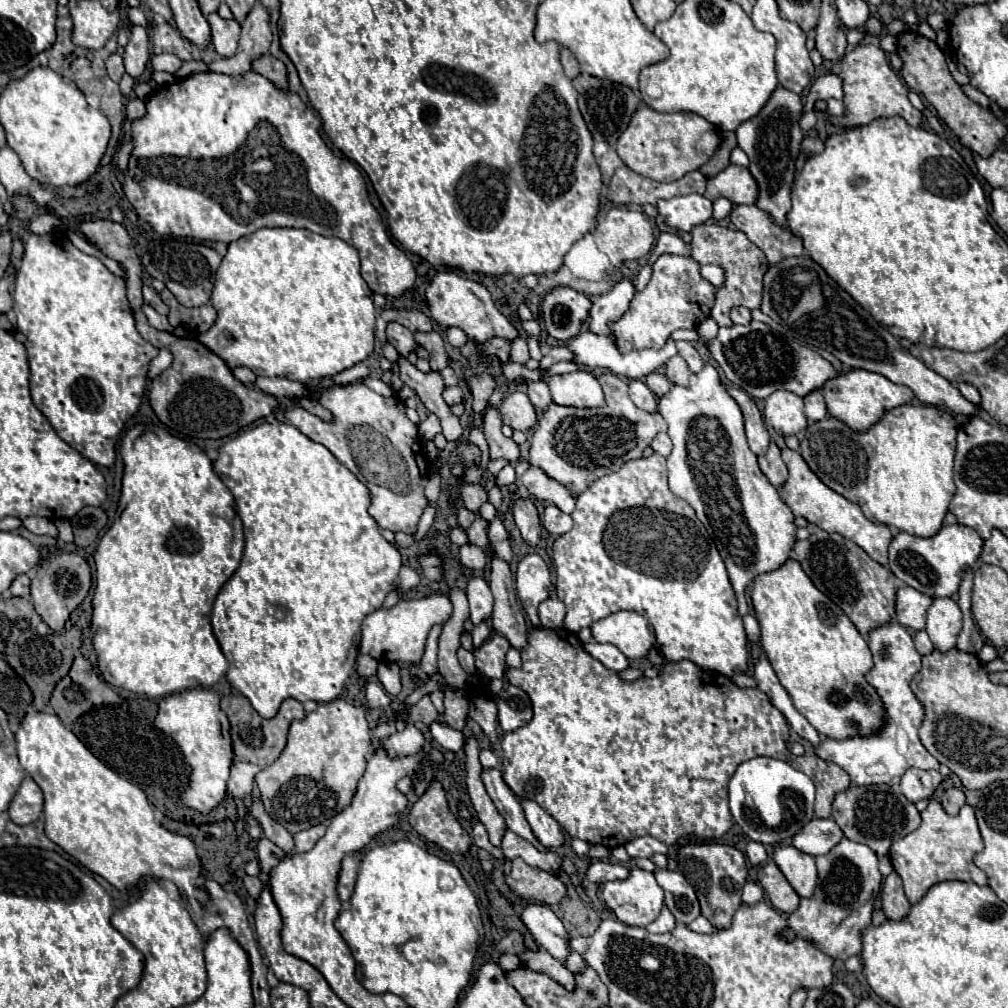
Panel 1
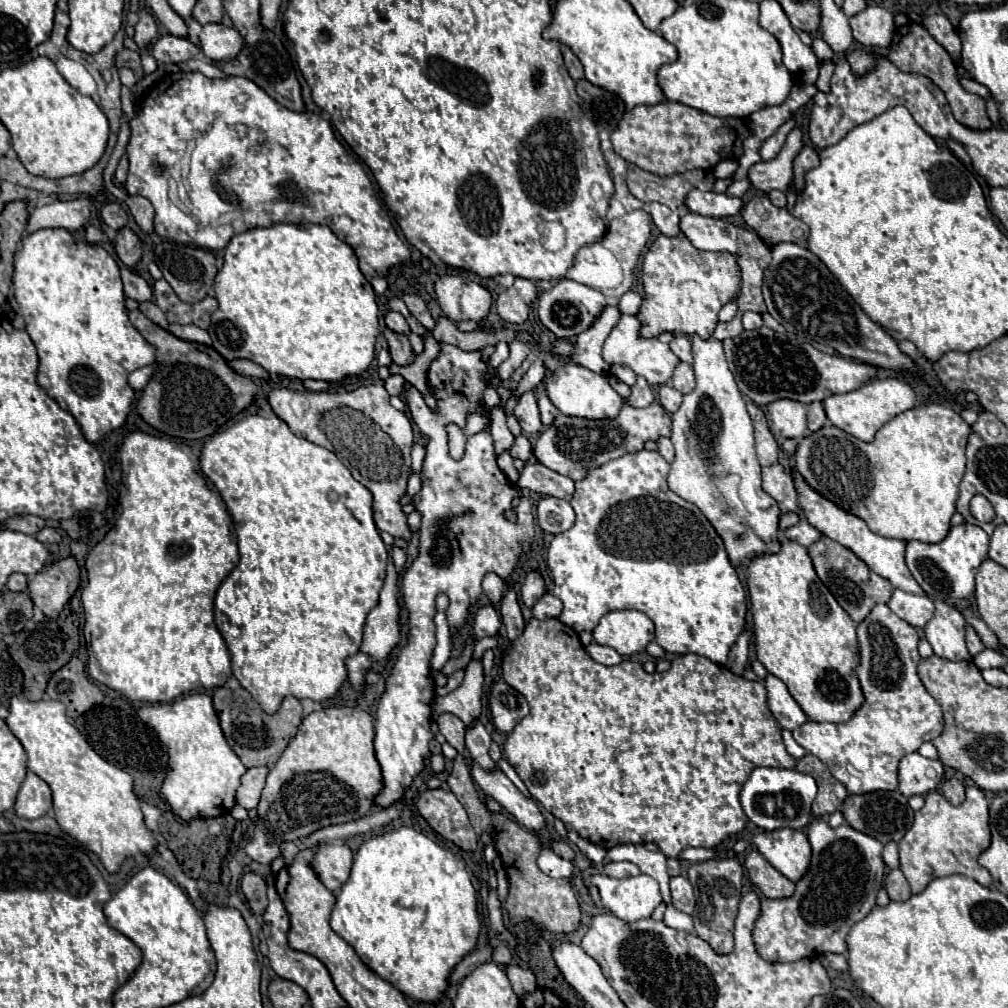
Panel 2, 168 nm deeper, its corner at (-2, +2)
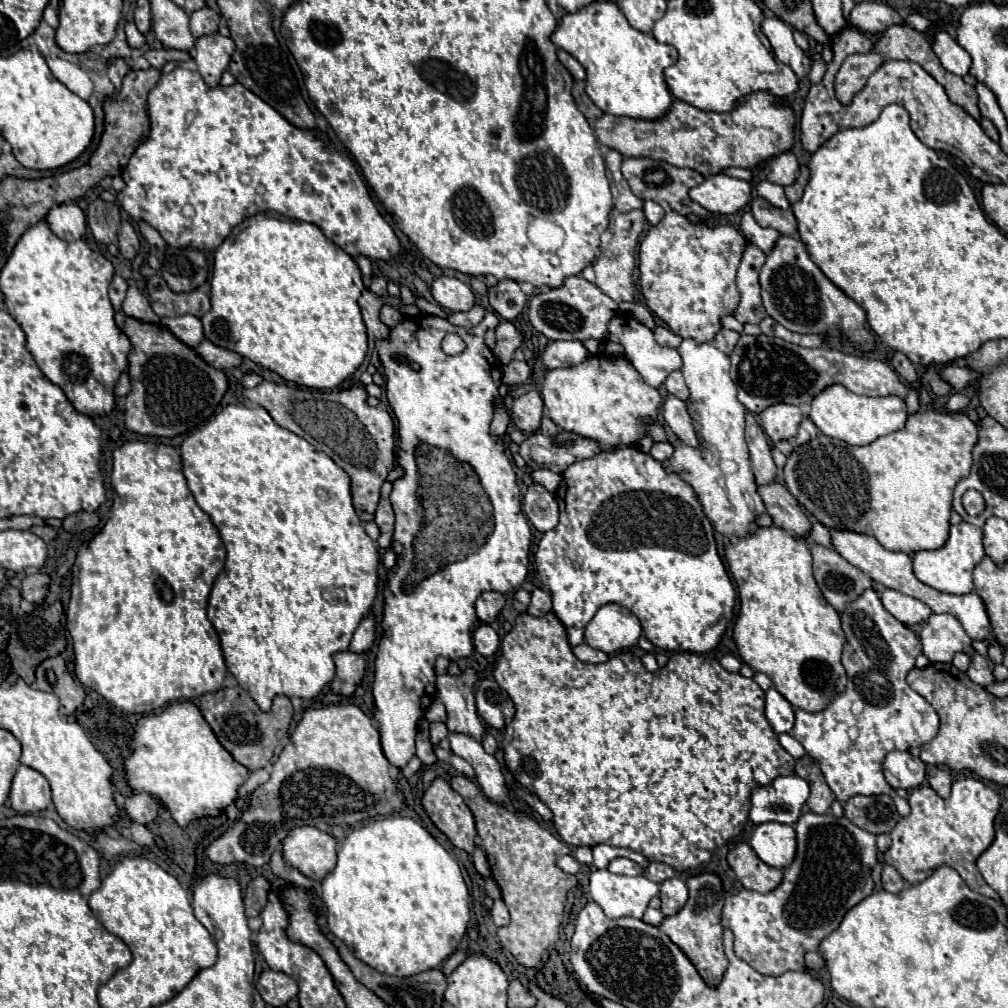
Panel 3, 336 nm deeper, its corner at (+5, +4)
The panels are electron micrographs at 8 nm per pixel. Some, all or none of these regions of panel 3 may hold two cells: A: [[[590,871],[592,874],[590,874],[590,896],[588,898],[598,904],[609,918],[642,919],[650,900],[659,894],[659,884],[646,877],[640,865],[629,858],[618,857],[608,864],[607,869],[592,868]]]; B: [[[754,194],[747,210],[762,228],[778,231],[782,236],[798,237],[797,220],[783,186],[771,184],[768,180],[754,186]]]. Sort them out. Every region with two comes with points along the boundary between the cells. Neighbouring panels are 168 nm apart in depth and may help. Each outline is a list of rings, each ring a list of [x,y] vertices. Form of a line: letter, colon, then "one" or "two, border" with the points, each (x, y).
A: two, border (607, 869), (616, 874), (637, 875), (643, 873)
B: two, border (755, 193), (765, 197), (773, 205), (789, 208)

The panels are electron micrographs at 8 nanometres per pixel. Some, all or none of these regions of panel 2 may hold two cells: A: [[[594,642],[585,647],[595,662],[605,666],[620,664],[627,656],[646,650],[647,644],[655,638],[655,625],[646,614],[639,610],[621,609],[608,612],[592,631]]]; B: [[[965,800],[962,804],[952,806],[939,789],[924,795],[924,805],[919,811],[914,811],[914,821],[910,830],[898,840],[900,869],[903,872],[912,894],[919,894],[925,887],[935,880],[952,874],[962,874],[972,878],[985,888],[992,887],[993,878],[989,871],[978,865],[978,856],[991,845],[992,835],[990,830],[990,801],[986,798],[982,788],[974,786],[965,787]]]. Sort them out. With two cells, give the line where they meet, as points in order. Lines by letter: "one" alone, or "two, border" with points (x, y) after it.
A: two, border (594, 641), (612, 647), (624, 657)
B: one

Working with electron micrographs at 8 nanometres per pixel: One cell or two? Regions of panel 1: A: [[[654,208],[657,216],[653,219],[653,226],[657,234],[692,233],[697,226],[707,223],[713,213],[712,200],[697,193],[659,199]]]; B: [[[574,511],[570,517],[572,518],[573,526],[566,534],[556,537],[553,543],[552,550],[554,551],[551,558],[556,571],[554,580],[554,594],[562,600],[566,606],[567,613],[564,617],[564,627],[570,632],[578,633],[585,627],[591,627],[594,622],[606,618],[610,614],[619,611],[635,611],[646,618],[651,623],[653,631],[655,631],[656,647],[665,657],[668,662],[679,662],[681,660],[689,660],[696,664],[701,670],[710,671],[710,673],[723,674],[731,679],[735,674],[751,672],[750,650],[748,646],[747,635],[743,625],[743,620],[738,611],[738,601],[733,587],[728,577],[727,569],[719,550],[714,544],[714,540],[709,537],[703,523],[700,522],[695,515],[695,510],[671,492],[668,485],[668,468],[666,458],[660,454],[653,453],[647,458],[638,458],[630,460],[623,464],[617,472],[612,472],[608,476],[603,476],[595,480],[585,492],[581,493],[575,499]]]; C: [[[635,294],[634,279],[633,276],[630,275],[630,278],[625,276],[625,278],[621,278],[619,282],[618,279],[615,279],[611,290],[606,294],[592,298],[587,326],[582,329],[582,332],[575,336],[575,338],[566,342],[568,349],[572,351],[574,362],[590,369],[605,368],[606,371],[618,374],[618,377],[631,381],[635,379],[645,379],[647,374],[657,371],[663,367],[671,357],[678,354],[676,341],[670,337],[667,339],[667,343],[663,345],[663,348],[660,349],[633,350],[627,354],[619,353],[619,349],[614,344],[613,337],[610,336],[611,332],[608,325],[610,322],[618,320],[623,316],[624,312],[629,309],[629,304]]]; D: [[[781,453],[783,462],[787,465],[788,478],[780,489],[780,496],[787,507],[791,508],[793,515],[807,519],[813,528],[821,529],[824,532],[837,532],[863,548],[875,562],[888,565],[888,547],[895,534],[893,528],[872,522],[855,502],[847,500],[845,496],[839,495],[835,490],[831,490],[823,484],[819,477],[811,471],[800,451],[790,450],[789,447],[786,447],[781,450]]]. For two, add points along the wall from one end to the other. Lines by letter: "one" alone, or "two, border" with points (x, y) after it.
A: one
B: one
C: two, border (586, 328), (595, 334), (609, 335)
D: one

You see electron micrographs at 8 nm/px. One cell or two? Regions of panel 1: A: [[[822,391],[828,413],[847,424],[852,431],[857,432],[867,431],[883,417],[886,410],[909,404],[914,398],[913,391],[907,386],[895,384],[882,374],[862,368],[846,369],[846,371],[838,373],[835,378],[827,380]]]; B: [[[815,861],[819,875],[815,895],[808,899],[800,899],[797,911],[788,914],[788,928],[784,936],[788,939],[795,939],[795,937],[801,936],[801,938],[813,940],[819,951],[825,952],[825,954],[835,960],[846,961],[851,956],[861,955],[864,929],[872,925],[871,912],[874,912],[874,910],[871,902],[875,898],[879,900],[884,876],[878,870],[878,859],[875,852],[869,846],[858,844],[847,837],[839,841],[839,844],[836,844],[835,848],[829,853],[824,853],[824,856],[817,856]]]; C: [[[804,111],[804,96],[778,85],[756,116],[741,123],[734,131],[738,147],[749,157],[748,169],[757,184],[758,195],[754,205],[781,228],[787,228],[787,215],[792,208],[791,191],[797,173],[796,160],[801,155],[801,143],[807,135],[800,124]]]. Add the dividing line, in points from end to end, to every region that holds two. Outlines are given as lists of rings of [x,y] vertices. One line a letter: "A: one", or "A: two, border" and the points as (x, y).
A: one
B: one
C: one

